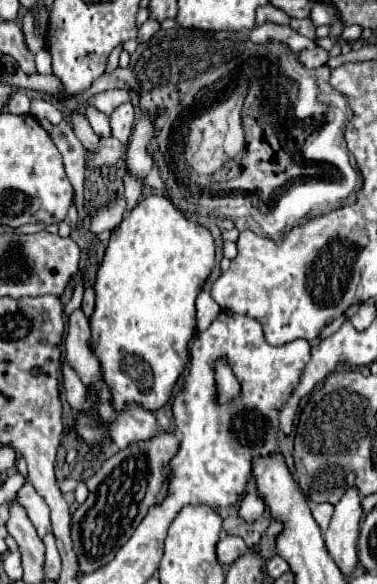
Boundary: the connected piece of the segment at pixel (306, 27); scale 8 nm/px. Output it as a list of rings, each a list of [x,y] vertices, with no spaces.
[[[293,18],[289,26],[291,26],[295,32],[299,32],[301,36],[307,36],[307,38],[315,38],[315,26],[313,26],[311,18],[303,18],[303,20],[297,20],[297,18]]]

